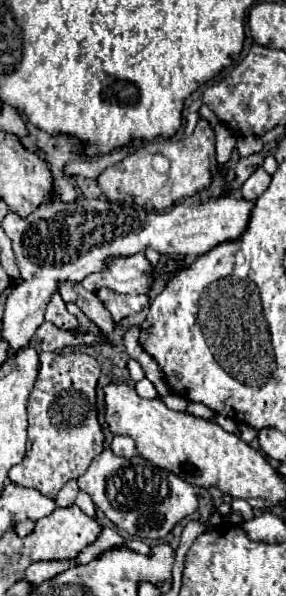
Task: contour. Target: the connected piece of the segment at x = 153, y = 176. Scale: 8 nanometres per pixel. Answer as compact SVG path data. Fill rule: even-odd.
M200 118L192 136L188 136L184 140L178 140L178 142L166 140L166 142L144 144L140 150L126 156L122 162L106 168L98 176L98 184L102 188L102 194L110 202L132 200L134 204L138 204L142 208L152 208L156 212L162 212L164 208L170 208L172 204L176 204L180 198L194 196L198 190L208 188L214 174L216 174L216 168L218 168L218 162L216 162L214 130L210 128L210 124L204 118ZM156 154L162 154L162 156L168 158L168 162L170 162L168 172L158 172L152 166L152 158ZM210 170L212 170L212 178L210 178Z

